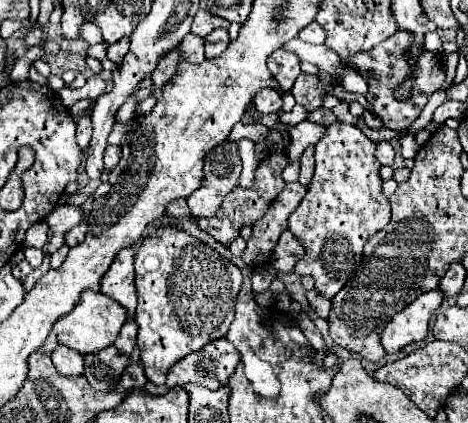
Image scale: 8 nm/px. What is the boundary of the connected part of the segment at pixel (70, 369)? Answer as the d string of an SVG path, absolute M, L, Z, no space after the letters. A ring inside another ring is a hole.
M58 345L50 357L62 375L80 375L84 371L84 357L80 351Z

